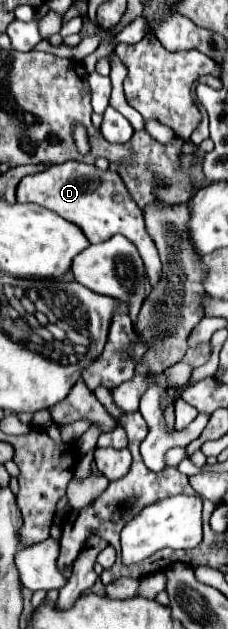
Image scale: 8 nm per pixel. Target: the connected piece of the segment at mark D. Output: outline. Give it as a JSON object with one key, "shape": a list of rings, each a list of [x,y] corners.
{"shape":[[[68,160],[64,164],[50,166],[42,174],[32,174],[32,176],[26,176],[24,180],[20,180],[20,184],[16,188],[16,198],[18,198],[18,202],[40,204],[40,206],[56,212],[64,220],[80,226],[92,244],[106,242],[114,234],[126,236],[130,242],[136,244],[136,248],[146,264],[146,272],[148,272],[148,278],[152,280],[152,286],[156,286],[156,282],[160,280],[162,264],[160,264],[154,240],[148,236],[148,232],[144,228],[142,210],[136,206],[136,202],[132,200],[132,196],[128,194],[126,186],[124,186],[122,178],[116,172],[100,170],[94,164]]]}

